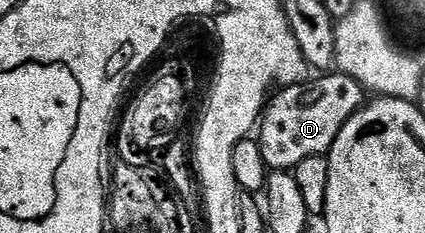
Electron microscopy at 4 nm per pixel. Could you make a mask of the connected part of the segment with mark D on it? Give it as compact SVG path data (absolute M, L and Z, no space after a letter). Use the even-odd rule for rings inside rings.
M326 72L313 80L307 80L295 86L281 87L267 101L262 112L260 125L256 130L260 152L264 152L267 167L271 171L284 170L290 172L293 171L296 164L300 164L300 160L308 160L308 156L329 155L336 136L340 136L340 128L344 128L344 124L348 124L351 116L357 110L361 110L363 105L364 91L362 86L356 80L352 80L352 76L341 72Z

